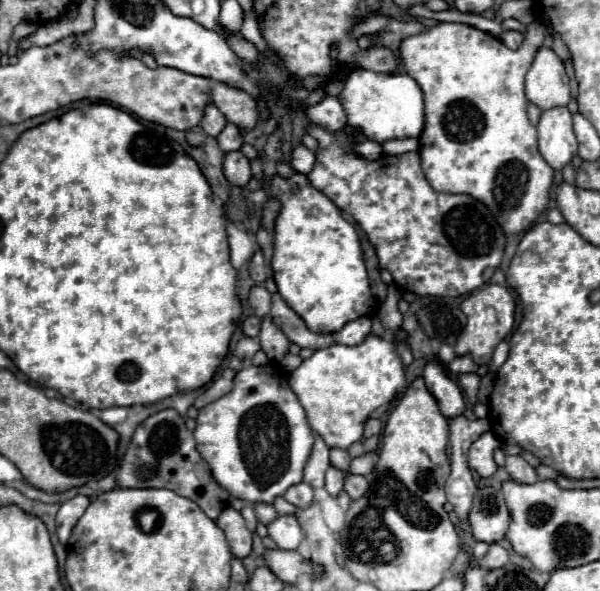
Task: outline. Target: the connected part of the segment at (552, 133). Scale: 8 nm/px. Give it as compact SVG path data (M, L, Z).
M567 107L545 109L537 123L539 153L553 169L563 169L577 153L571 113Z

